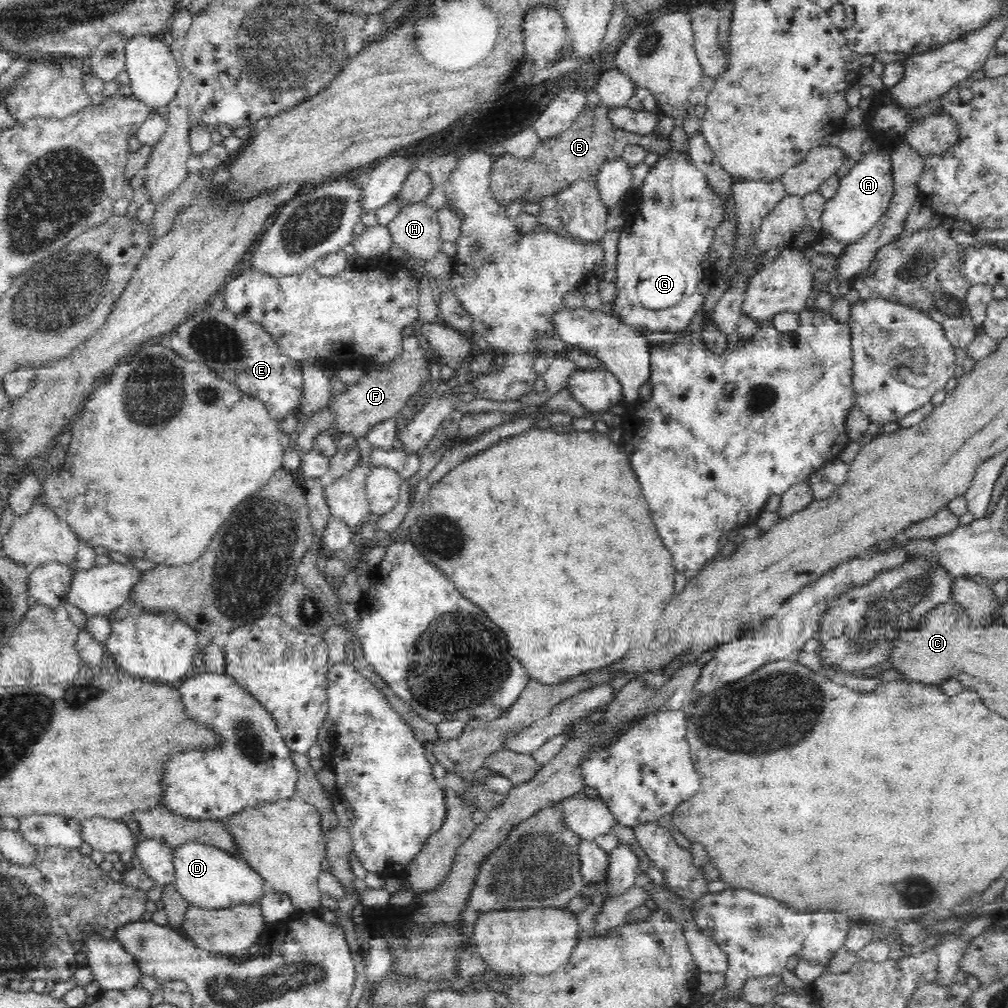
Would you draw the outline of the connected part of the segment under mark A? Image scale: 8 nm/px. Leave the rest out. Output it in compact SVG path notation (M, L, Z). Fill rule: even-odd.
M873 148L844 175L836 194L830 197L819 216L822 234L830 234L847 245L858 242L885 214L894 198L891 151Z

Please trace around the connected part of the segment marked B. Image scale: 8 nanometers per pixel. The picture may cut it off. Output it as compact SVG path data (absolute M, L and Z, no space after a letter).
M606 103L598 104L594 108L586 105L567 129L541 141L532 156L519 159L507 152L498 156L492 163L489 180L489 191L494 200L502 208L507 208L514 202L523 202L524 205L531 202L540 203L542 198L565 191L570 184L578 180L592 182L602 164L620 158L624 148L630 144L638 144L648 153L653 152L660 157L672 150L670 134L658 136L656 132L649 135L628 132L612 123L611 109Z

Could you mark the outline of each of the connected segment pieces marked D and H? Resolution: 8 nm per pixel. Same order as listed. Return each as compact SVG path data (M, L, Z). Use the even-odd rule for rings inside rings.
M188 843L174 848L174 865L175 865L175 884L176 889L182 893L182 896L195 907L205 909L221 909L245 904L259 904L267 888L263 877L253 870L243 859L234 854L227 853L222 849L212 845Z
M425 202L406 204L386 227L389 230L392 242L407 250L414 259L431 261L441 252L441 224L438 213Z

